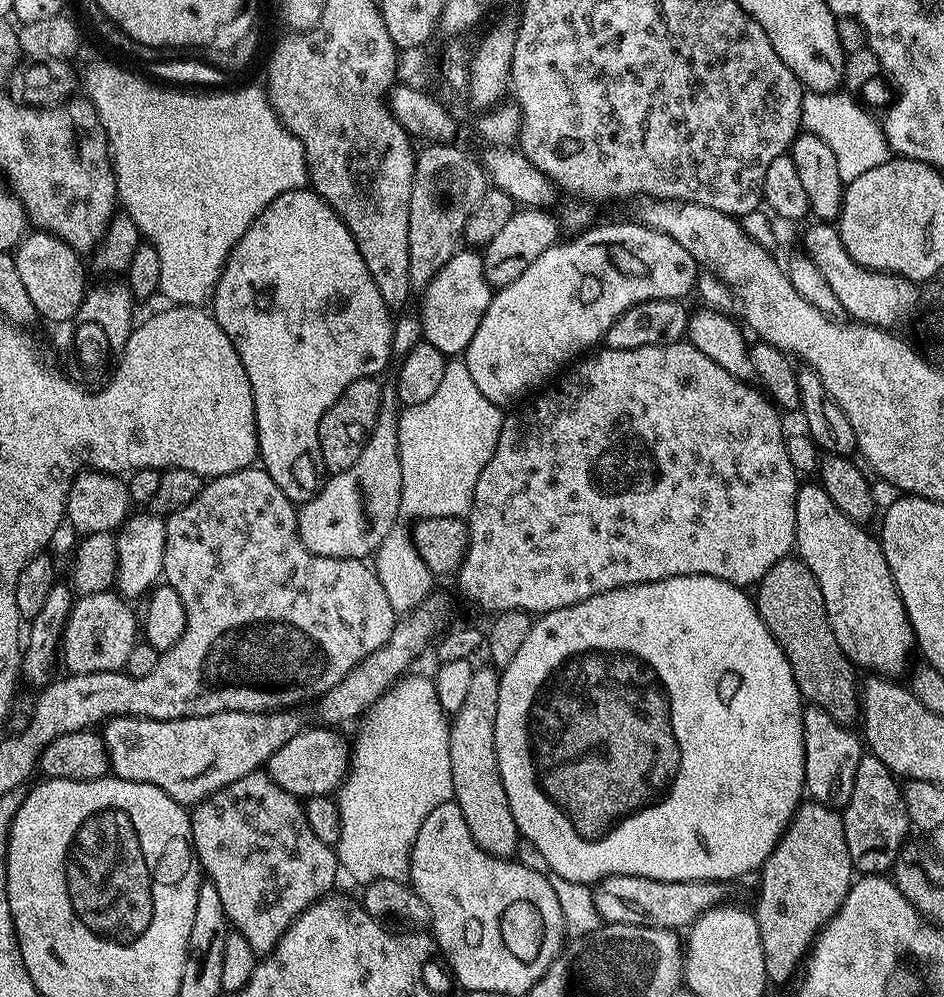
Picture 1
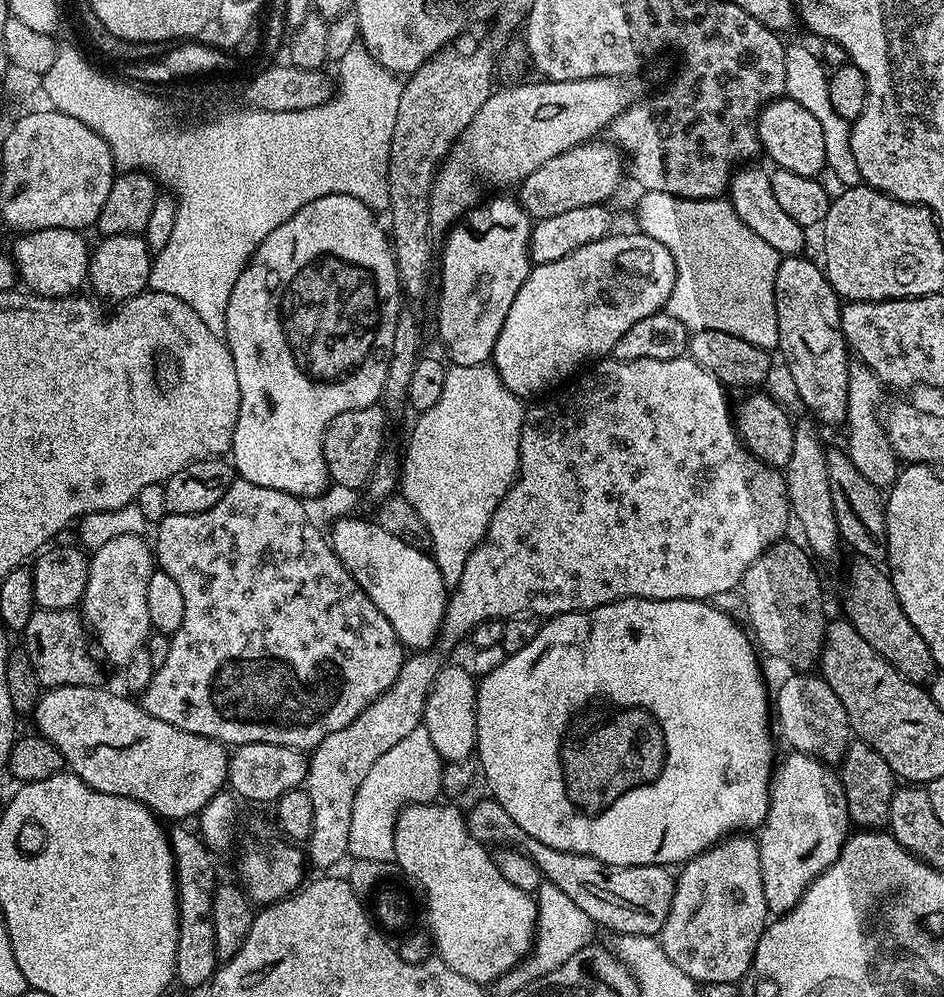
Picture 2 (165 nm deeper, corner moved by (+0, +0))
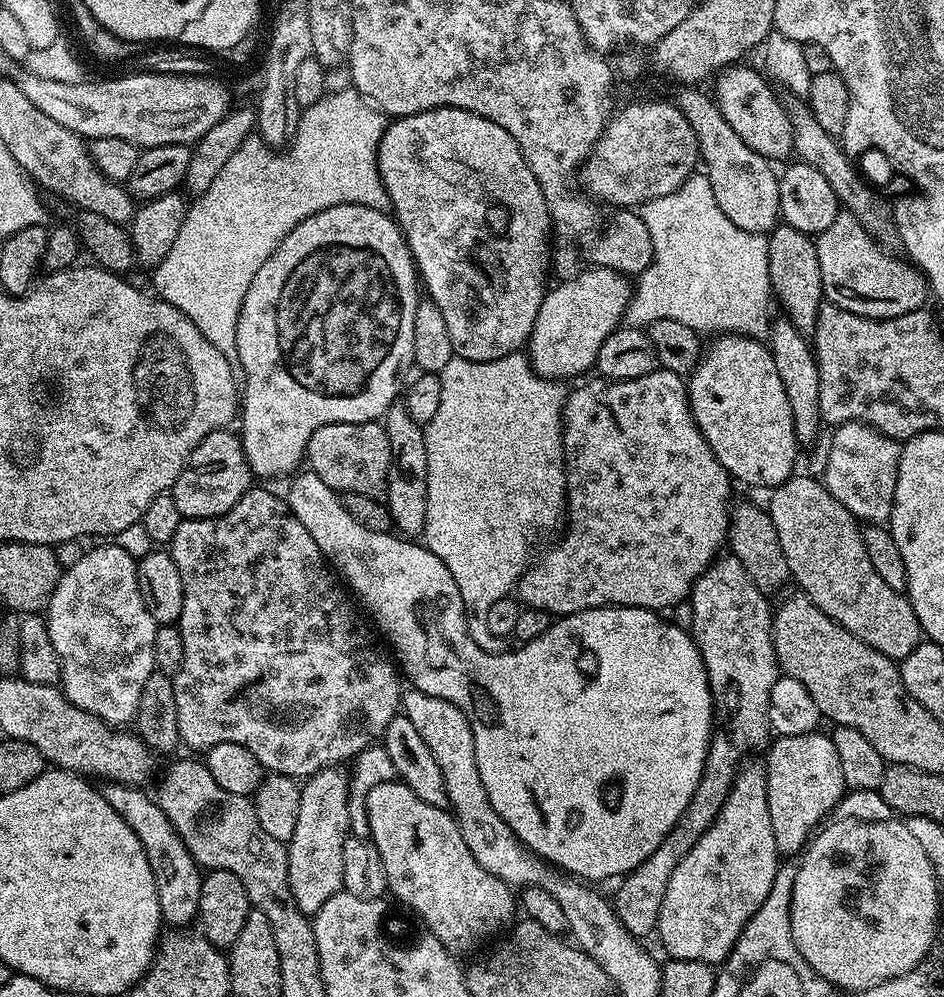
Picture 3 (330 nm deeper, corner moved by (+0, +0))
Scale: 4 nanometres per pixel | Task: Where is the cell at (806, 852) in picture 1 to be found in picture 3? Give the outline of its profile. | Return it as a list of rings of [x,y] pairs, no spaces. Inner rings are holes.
[[[817,730],[806,734],[776,736],[766,749],[766,802],[770,802],[770,826],[774,826],[774,842],[781,857],[795,857],[803,853],[814,835],[814,830],[819,829],[835,813],[836,804],[846,791],[842,766],[838,763],[838,750],[834,750],[831,735],[824,733],[823,736],[822,733],[823,731]]]

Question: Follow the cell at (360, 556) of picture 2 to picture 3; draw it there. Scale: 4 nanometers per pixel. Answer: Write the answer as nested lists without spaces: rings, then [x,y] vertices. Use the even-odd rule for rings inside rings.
[[[311,470],[297,471],[291,480],[292,485],[288,488],[288,496],[286,495],[288,508],[294,514],[294,518],[298,518],[302,526],[306,526],[310,538],[318,542],[318,550],[342,577],[351,595],[363,605],[366,612],[368,607],[367,615],[371,617],[374,624],[376,619],[375,627],[377,629],[380,627],[384,631],[385,638],[392,643],[390,652],[403,679],[407,683],[409,680],[412,683],[409,685],[415,691],[425,692],[434,698],[442,698],[458,706],[458,710],[466,714],[470,722],[470,730],[474,734],[474,754],[478,762],[478,774],[482,774],[482,786],[486,786],[490,806],[498,810],[506,826],[510,826],[510,830],[520,839],[521,844],[555,869],[584,882],[608,880],[611,876],[620,878],[633,872],[642,862],[646,862],[646,858],[650,858],[650,854],[658,850],[662,838],[666,838],[666,834],[674,830],[674,822],[682,818],[682,810],[690,806],[690,798],[694,798],[694,790],[698,790],[698,778],[702,778],[702,766],[706,762],[708,743],[714,727],[712,691],[708,689],[706,666],[691,635],[683,632],[671,619],[663,620],[660,617],[663,615],[657,614],[650,608],[591,608],[553,619],[550,630],[546,630],[546,634],[527,641],[517,652],[503,652],[503,650],[487,652],[478,646],[478,642],[474,642],[474,638],[468,632],[468,617],[464,611],[462,594],[458,594],[458,586],[454,586],[454,574],[446,570],[442,558],[438,558],[429,548],[425,548],[423,543],[415,539],[405,538],[392,532],[366,530],[366,526],[350,518],[350,514],[344,508],[344,501],[338,493],[330,486],[326,486],[326,482],[322,482],[322,478],[318,478],[318,474],[314,474]]]

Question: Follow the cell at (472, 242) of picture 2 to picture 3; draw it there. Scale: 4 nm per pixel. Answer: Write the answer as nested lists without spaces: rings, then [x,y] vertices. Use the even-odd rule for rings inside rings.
[[[431,108],[428,112],[401,116],[393,119],[385,127],[382,142],[378,146],[378,170],[386,186],[386,192],[390,194],[391,211],[396,212],[396,220],[400,223],[404,236],[400,233],[399,226],[392,224],[391,215],[361,204],[330,206],[330,210],[322,210],[294,226],[294,230],[286,234],[278,250],[274,250],[274,254],[270,254],[270,258],[262,262],[262,270],[254,274],[254,282],[250,282],[250,290],[246,290],[246,298],[242,302],[238,318],[236,339],[238,368],[242,373],[242,407],[238,412],[238,435],[244,443],[246,462],[253,477],[287,477],[295,473],[305,463],[308,443],[318,426],[338,422],[379,421],[388,413],[388,408],[397,403],[406,384],[404,375],[414,368],[414,310],[421,302],[421,297],[416,296],[416,268],[428,287],[427,295],[446,317],[446,327],[450,329],[450,342],[456,355],[478,362],[497,360],[509,356],[511,352],[521,351],[532,334],[532,327],[538,318],[538,310],[542,306],[546,285],[549,283],[547,280],[548,272],[550,276],[550,233],[553,227],[538,178],[534,178],[526,158],[520,152],[518,142],[514,142],[511,134],[502,130],[498,122],[490,122],[490,118],[480,116],[476,112],[468,112],[465,108]]]

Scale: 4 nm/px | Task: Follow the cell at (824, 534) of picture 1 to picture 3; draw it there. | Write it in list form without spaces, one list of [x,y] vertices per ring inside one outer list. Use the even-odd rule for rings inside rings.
[[[787,318],[771,321],[766,343],[774,358],[774,366],[782,378],[782,386],[786,386],[786,398],[790,401],[790,410],[794,418],[794,434],[797,445],[811,446],[822,433],[820,419],[820,403],[818,402],[818,362],[813,345],[805,333],[794,326]]]

